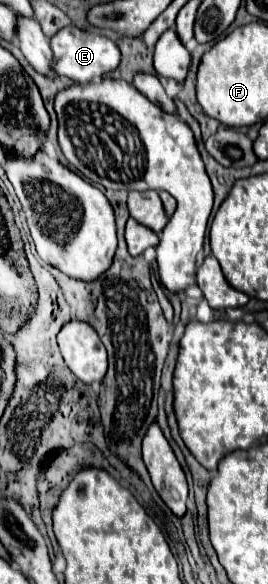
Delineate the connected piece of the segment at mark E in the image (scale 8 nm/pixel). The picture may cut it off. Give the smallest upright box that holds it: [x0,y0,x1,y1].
[50,26,120,84]

